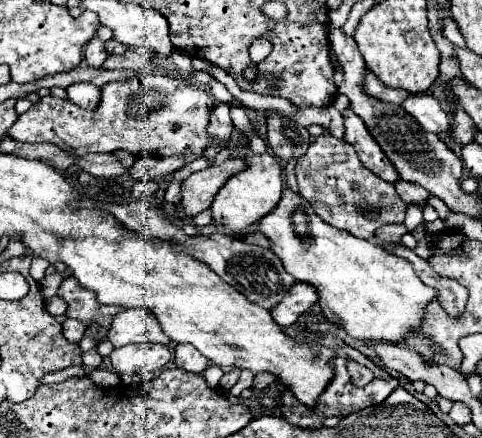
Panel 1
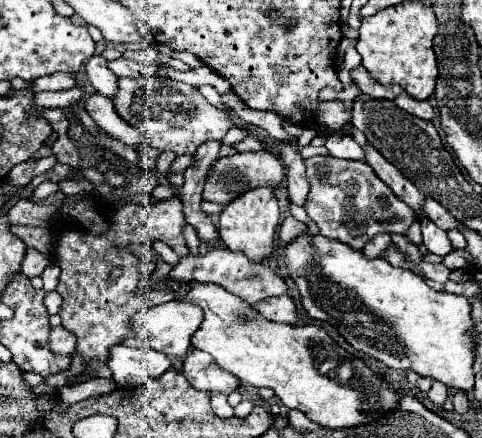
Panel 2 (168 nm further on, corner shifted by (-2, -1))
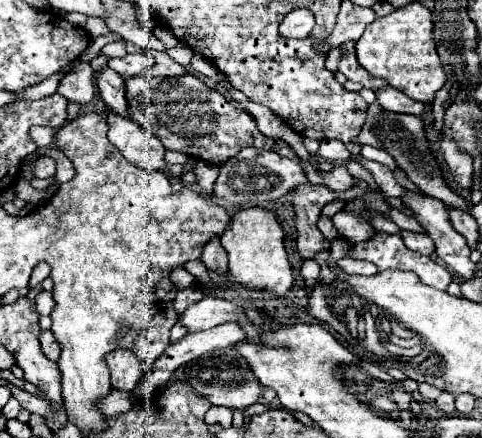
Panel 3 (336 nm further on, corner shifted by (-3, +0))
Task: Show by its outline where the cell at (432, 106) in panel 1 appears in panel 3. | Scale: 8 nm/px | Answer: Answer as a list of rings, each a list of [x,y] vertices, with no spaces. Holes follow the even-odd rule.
[[[385,86],[381,90],[375,92],[377,94],[377,102],[389,110],[389,112],[401,112],[401,114],[423,114],[425,112],[425,104],[421,102],[415,102],[415,100],[409,100],[401,90],[397,88],[391,88],[391,86]]]

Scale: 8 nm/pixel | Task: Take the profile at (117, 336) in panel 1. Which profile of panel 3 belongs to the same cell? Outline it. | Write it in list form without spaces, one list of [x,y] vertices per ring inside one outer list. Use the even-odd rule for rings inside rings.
[[[205,296],[201,302],[191,304],[183,314],[179,314],[179,324],[185,326],[187,332],[209,330],[209,328],[229,322],[229,320],[233,320],[245,328],[249,342],[257,342],[259,336],[265,332],[263,328],[251,326],[247,322],[241,306],[237,306],[233,300],[225,300],[225,298]]]

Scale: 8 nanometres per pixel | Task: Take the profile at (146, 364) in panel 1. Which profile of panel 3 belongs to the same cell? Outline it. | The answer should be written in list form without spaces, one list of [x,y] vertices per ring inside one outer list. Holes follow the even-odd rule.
[[[129,348],[107,354],[107,364],[111,370],[111,386],[123,392],[133,392],[141,382],[141,374],[145,374],[145,360]]]

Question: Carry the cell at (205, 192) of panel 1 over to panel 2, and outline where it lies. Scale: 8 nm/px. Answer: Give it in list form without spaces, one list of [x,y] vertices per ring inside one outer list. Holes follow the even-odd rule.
[[[258,151],[258,153],[234,153],[230,157],[222,157],[216,161],[216,173],[210,173],[204,185],[202,199],[216,201],[216,203],[230,203],[242,193],[256,189],[256,187],[278,187],[284,179],[284,165],[282,161],[272,155],[270,151]]]

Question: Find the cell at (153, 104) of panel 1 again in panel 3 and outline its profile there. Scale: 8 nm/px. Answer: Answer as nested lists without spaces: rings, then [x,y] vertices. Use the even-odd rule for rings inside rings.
[[[193,74],[173,78],[129,78],[125,98],[129,104],[129,118],[157,134],[167,150],[179,150],[209,164],[221,164],[245,146],[271,150],[275,142],[259,132],[251,114],[231,104],[223,94],[211,90]]]

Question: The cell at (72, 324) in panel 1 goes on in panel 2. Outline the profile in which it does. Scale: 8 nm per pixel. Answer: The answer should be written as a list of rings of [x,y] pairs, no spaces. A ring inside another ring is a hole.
[[[54,327],[48,335],[48,343],[50,343],[50,351],[56,355],[72,355],[76,343],[74,343],[74,335],[70,331],[64,331],[62,327]]]

